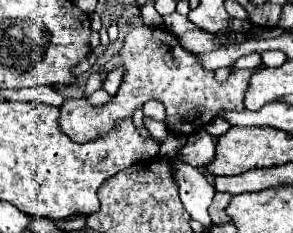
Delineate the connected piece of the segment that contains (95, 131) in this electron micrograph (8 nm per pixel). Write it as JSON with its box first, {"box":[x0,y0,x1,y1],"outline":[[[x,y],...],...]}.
{"box":[59,27,253,143],"outline":[[[143,27],[143,29],[131,29],[125,37],[125,43],[123,43],[123,49],[121,49],[121,57],[123,57],[123,67],[127,69],[125,71],[125,77],[123,77],[123,83],[119,87],[119,91],[113,95],[113,99],[105,105],[97,105],[93,107],[85,97],[81,99],[67,99],[60,107],[59,127],[63,133],[67,133],[67,137],[71,137],[71,141],[75,143],[87,143],[87,141],[93,141],[97,137],[101,137],[103,133],[109,133],[115,125],[115,121],[127,117],[127,115],[133,115],[137,107],[143,107],[145,101],[149,99],[159,99],[165,109],[167,109],[167,119],[165,119],[165,125],[169,131],[173,133],[183,133],[183,135],[189,135],[193,133],[195,129],[199,129],[203,123],[209,123],[211,119],[215,119],[219,115],[221,109],[231,109],[231,111],[243,111],[243,97],[245,97],[245,91],[247,91],[247,85],[249,85],[249,77],[253,73],[253,69],[241,69],[241,71],[235,71],[233,75],[229,75],[229,79],[219,85],[215,81],[215,73],[213,71],[207,71],[199,65],[197,57],[193,57],[191,51],[183,49],[177,41],[177,37],[173,37],[169,31],[165,29],[151,29],[151,27]]]}

